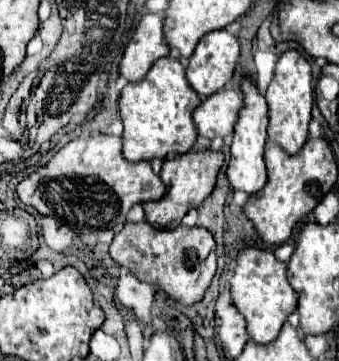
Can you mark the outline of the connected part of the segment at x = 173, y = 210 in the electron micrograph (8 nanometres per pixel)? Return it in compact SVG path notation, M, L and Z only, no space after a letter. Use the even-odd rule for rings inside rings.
M191 150L191 152L185 152L185 154L175 154L173 158L167 158L165 164L163 164L163 170L161 170L161 180L163 184L167 186L167 192L161 200L157 202L145 202L143 208L145 208L145 220L151 224L151 226L157 226L157 228L177 228L183 220L183 216L191 210L191 208L197 208L215 188L215 178L219 174L219 168L223 166L223 152L221 150Z

